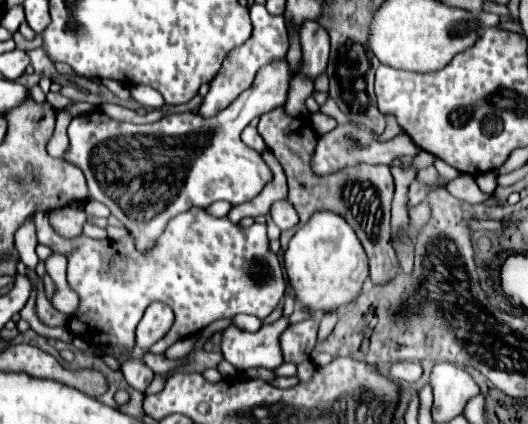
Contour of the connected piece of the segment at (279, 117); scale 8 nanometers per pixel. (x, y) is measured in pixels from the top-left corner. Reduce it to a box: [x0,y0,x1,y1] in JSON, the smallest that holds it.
[257,108,399,284]

